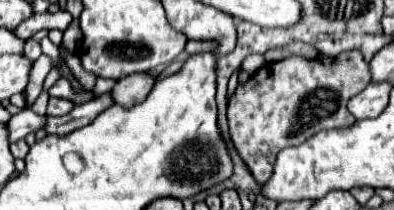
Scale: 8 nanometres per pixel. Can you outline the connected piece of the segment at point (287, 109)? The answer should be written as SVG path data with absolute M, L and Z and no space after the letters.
M360 51L342 53L332 67L296 55L266 63L244 85L238 85L228 101L232 145L252 171L254 179L264 183L272 173L272 163L280 149L300 145L322 129L350 127L356 119L346 109L346 103L368 83L368 63L362 59Z

